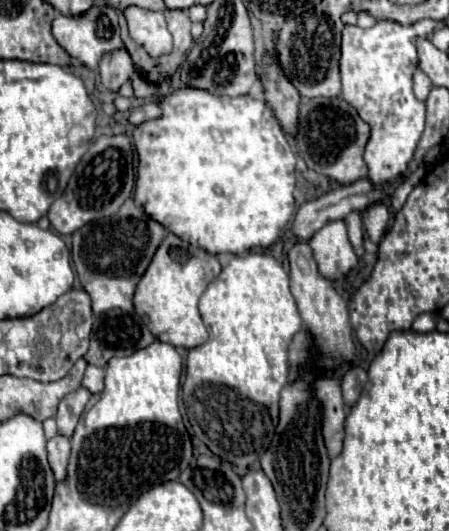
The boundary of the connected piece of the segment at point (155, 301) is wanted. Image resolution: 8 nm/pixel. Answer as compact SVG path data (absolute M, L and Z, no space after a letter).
M166 233L160 249L156 249L156 257L150 261L144 277L140 277L136 285L134 311L142 317L156 339L184 349L198 347L208 339L206 327L198 313L198 299L218 273L220 263L216 255L200 247L192 247L172 233Z

